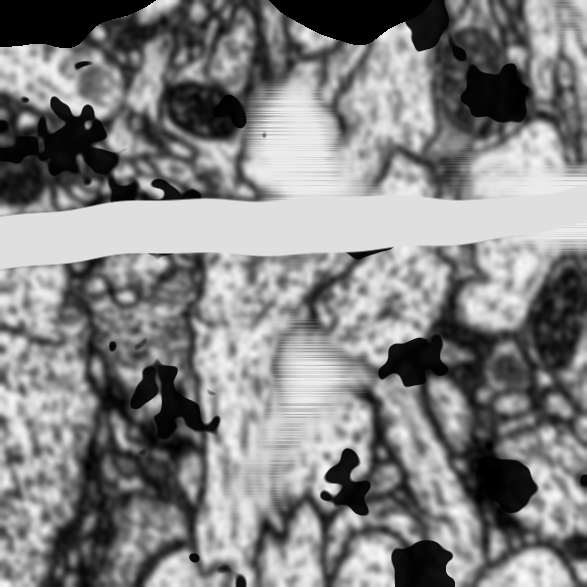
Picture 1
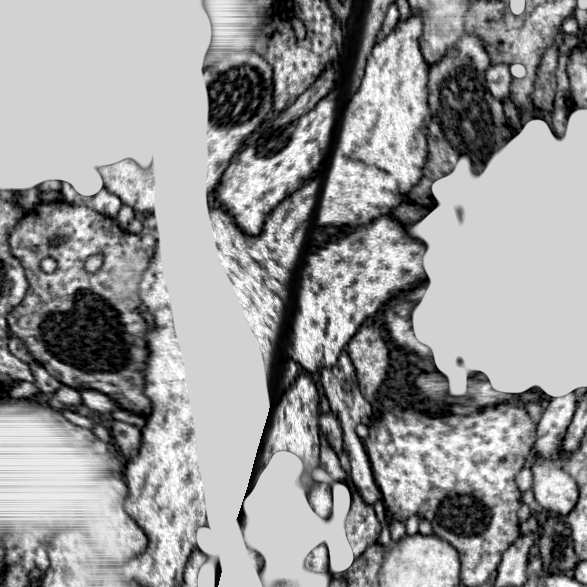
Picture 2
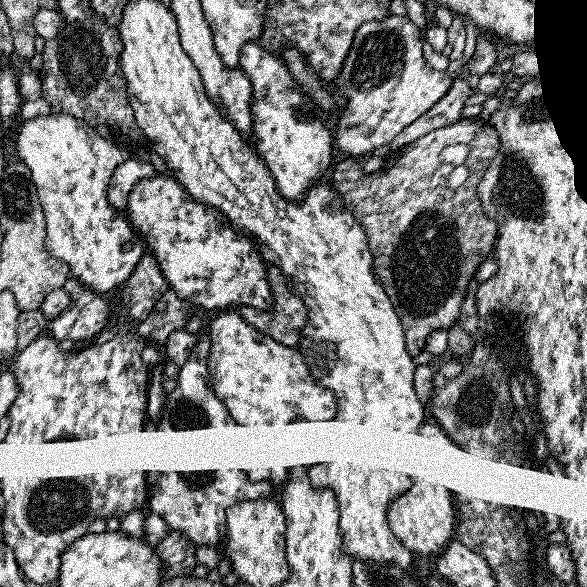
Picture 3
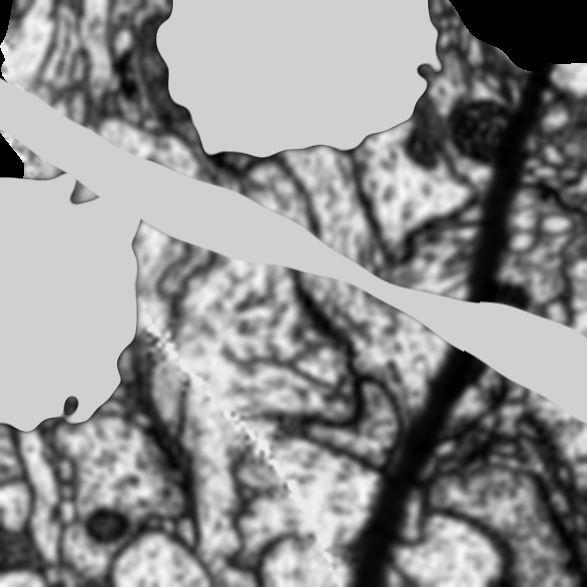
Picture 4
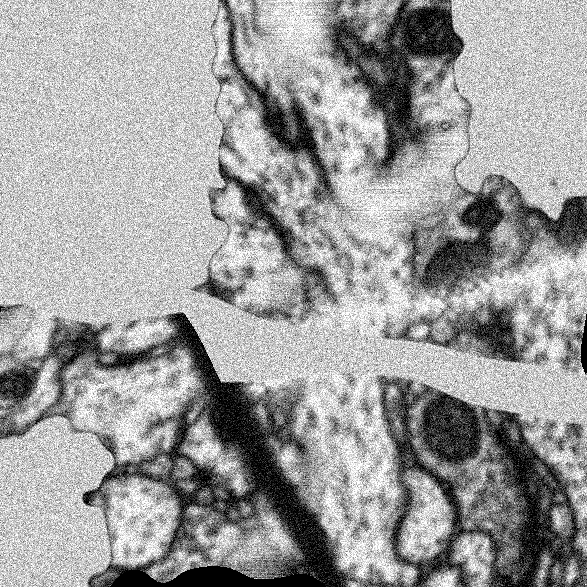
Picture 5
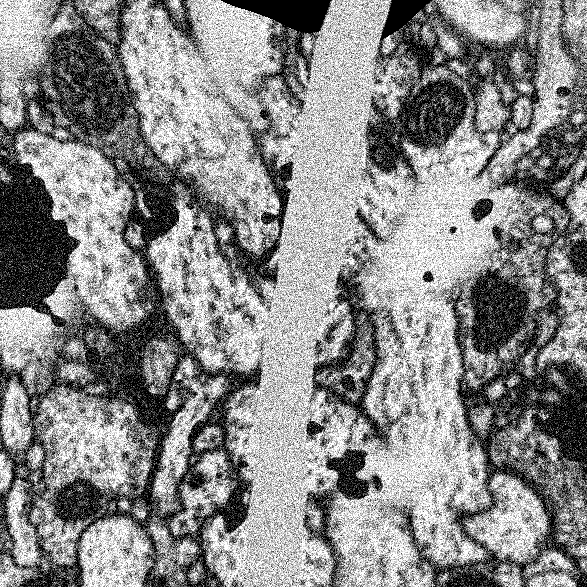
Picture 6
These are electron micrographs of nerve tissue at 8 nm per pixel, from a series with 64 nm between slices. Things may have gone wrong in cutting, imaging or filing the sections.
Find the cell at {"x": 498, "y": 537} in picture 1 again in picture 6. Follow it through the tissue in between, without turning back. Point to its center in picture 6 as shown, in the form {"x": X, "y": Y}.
{"x": 139, "y": 509}

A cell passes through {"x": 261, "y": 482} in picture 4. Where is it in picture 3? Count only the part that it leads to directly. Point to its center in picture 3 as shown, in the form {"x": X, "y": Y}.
{"x": 177, "y": 346}

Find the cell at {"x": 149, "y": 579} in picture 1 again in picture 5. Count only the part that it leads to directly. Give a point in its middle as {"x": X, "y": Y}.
{"x": 424, "y": 535}

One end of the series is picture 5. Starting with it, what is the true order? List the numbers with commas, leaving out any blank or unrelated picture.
5, 3, 2, 6, 4, 1

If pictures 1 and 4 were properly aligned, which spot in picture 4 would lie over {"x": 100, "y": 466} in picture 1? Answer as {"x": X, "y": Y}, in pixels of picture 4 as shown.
{"x": 535, "y": 443}

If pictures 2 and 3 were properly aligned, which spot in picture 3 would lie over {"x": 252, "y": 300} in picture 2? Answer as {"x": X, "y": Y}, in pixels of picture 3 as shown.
{"x": 327, "y": 259}

